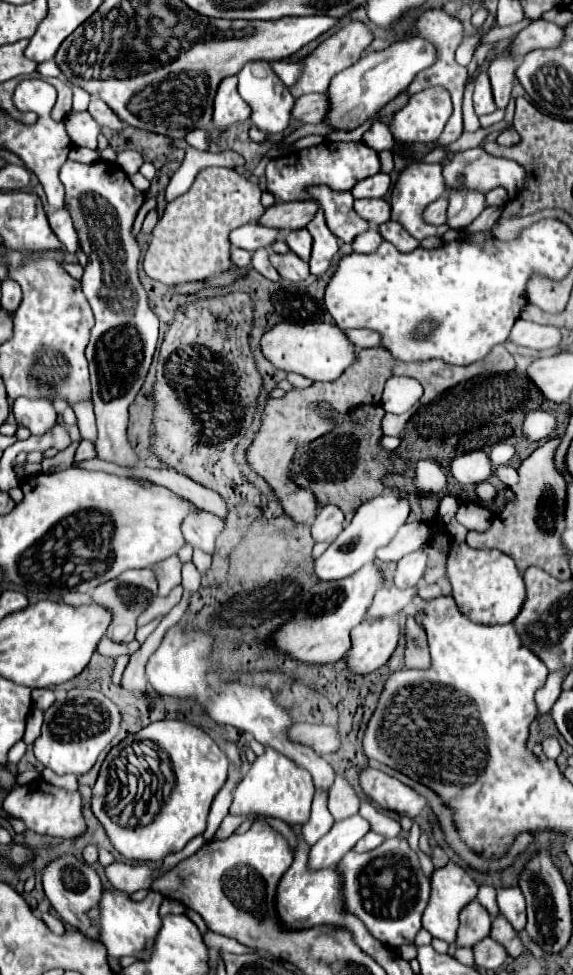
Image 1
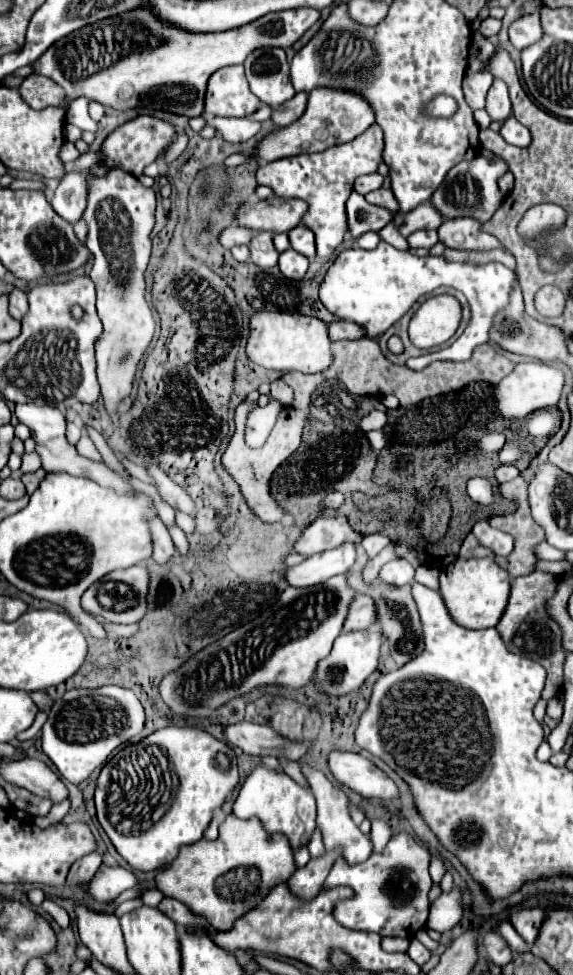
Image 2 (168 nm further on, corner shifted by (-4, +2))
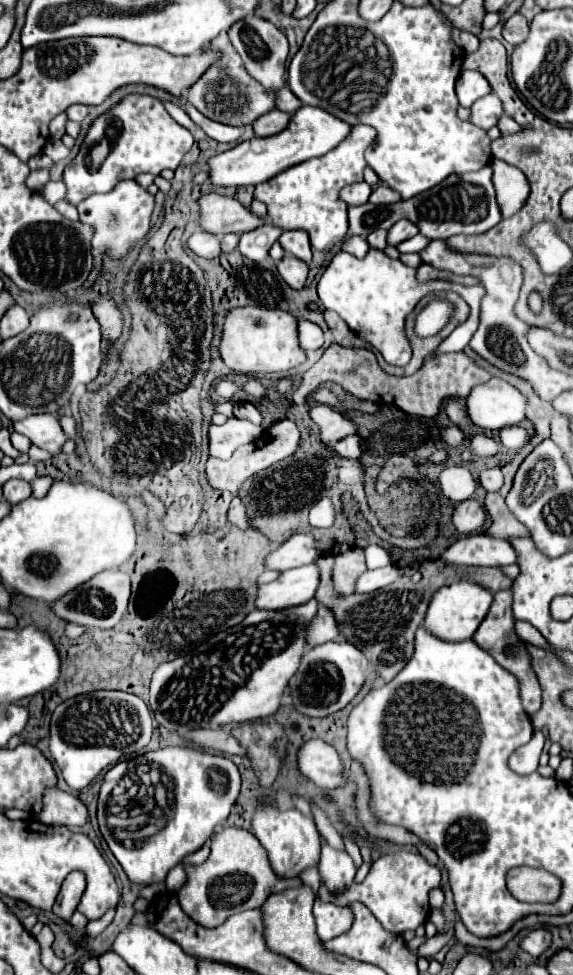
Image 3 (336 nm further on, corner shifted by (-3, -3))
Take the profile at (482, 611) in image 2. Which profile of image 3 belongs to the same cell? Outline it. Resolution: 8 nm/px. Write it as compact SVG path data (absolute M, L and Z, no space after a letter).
M462 579L456 583L444 585L434 593L434 597L430 601L424 627L432 629L438 637L444 637L444 639L452 639L452 641L468 639L476 633L476 629L480 627L480 623L488 615L492 601L494 601L494 593L476 581Z

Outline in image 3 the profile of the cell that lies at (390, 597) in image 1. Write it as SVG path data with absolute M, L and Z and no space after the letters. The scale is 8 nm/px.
M322 607L322 611L318 611L318 619L314 621L314 627L310 627L310 645L336 641L340 637L342 637L340 625L334 613L328 607Z

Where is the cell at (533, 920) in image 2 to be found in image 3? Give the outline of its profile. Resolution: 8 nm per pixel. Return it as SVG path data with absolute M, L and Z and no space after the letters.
M532 929L522 941L520 941L520 947L530 953L534 959L538 959L548 947L550 947L550 933L546 929Z

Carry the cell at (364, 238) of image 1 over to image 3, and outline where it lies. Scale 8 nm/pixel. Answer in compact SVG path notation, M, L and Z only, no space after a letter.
M350 237L350 239L346 239L342 243L342 251L350 253L350 255L354 255L358 259L362 259L368 253L368 249L370 249L370 245L368 245L368 241L364 237Z

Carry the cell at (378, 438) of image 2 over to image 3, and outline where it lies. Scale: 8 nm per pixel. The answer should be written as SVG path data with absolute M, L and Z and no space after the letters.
M350 435L350 437L344 437L340 439L334 449L342 455L342 457L348 457L348 459L360 459L360 455L364 453L364 447L362 447L362 439L358 435Z

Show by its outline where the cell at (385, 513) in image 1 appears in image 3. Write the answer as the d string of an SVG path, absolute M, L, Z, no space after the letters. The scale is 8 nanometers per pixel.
M314 563L288 569L276 581L260 585L256 607L258 609L296 607L298 603L310 601L316 595L318 585L320 585L320 571Z

